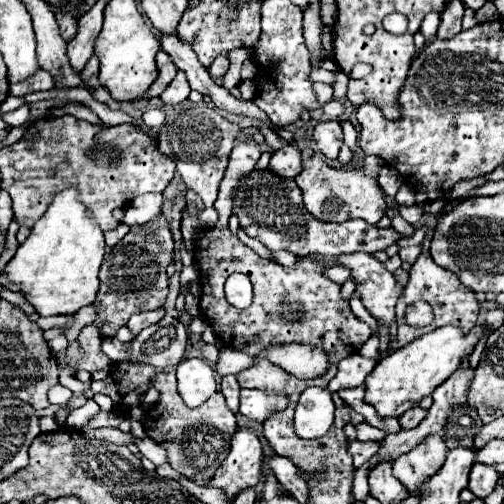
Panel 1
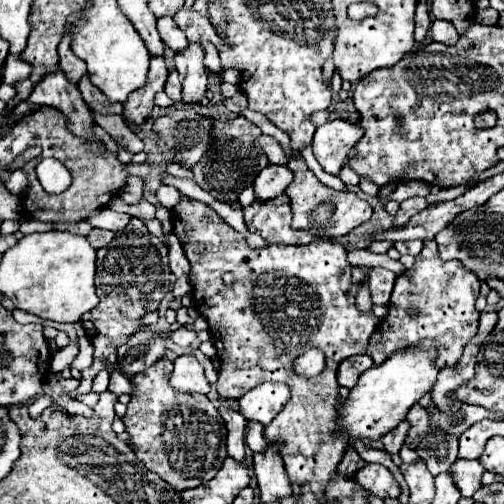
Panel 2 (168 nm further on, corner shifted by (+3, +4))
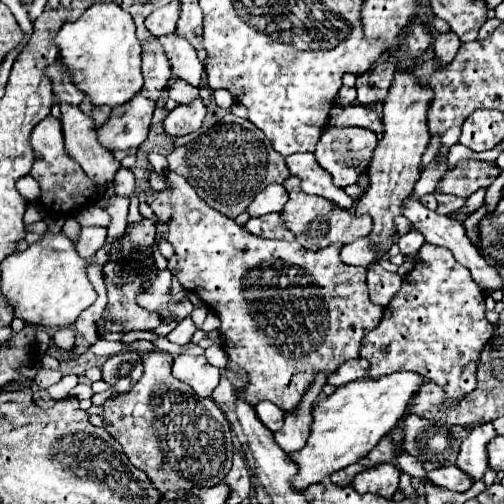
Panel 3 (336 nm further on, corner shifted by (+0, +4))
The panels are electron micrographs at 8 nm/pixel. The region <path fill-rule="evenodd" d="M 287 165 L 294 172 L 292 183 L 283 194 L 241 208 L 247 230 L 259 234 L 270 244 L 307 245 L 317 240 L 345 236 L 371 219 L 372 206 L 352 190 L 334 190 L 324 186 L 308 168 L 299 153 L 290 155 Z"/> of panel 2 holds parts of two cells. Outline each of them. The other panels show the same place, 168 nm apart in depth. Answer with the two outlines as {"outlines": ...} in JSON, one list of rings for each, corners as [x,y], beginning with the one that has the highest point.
{"outlines":[[[[299,153],[290,155],[287,165],[294,172],[292,183],[286,187],[285,194],[290,197],[293,213],[292,225],[295,229],[307,229],[319,234],[325,239],[335,239],[336,236],[345,236],[354,228],[371,219],[372,206],[362,200],[352,190],[334,190],[324,186],[314,172],[308,168],[304,158]]],[[[285,193],[266,201],[254,200],[252,204],[241,208],[241,210],[243,212],[244,223],[248,228],[247,230],[261,235],[270,244],[307,245],[311,244],[311,242],[324,239],[323,236],[314,234],[313,231],[293,228],[290,197]]]]}

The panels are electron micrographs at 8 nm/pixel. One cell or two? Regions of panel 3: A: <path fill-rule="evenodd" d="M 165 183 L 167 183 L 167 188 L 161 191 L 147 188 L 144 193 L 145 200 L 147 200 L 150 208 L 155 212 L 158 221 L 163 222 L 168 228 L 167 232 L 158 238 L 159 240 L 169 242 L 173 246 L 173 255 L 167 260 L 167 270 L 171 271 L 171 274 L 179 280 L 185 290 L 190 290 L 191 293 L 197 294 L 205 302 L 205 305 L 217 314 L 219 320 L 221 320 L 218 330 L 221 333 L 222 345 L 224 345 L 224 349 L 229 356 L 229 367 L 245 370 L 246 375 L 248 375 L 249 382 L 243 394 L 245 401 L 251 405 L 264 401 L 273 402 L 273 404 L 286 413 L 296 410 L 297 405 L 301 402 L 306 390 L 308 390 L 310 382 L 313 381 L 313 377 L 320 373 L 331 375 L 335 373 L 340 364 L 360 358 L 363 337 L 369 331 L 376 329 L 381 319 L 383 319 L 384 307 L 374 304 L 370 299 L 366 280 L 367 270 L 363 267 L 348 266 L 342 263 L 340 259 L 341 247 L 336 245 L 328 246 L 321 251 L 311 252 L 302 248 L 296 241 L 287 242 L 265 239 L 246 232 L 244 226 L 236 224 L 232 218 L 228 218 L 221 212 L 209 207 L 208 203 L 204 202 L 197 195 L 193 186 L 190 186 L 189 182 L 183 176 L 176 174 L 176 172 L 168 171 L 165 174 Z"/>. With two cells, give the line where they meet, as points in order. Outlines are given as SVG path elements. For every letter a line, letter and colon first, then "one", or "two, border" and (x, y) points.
A: one

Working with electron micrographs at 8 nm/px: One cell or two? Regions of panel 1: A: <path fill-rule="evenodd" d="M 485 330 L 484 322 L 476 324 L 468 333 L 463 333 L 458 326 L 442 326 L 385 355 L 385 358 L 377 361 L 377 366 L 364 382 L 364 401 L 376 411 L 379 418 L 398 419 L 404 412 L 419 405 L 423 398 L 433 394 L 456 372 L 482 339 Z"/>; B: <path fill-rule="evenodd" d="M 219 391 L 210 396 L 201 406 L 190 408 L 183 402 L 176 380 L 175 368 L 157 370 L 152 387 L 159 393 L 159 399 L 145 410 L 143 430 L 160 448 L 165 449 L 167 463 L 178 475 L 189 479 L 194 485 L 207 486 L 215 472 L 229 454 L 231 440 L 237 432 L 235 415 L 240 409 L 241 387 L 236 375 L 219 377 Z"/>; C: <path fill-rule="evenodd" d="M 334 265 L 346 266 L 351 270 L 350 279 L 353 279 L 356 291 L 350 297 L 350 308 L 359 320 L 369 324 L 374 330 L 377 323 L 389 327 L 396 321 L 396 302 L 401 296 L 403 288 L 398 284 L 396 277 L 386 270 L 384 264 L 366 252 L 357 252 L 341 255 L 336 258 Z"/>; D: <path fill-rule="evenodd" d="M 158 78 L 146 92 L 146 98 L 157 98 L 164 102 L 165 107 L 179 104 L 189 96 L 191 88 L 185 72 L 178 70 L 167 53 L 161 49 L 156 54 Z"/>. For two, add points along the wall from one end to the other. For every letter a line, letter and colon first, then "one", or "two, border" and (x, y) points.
A: one
B: two, border (219, 389), (226, 405), (235, 414)
C: two, border (356, 290), (362, 305), (378, 322)
D: two, border (178, 70), (169, 83), (160, 95)

